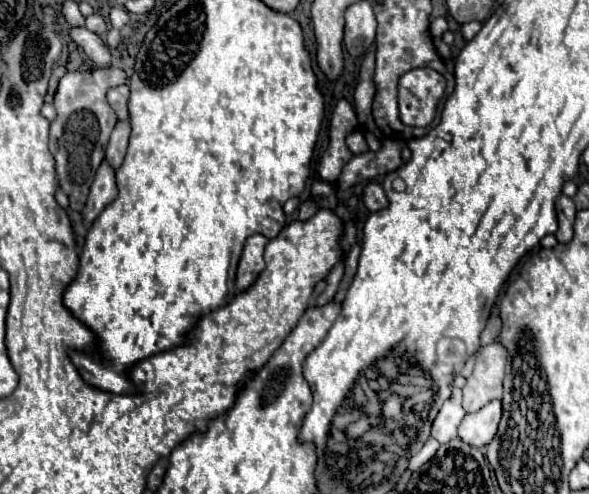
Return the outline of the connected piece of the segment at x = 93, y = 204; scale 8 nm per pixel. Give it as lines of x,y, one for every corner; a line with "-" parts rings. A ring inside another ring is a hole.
103,162
95,174
83,216
87,222
93,222
105,206
109,206
117,198
117,184
115,184
115,170

